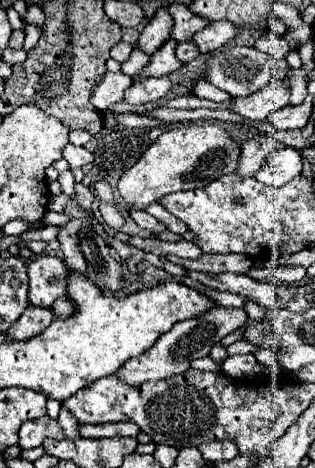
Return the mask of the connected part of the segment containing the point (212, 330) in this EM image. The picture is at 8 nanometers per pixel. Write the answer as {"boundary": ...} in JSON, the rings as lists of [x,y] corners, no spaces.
{"boundary":[[[213,306],[205,314],[201,314],[197,318],[183,320],[175,324],[149,350],[145,350],[137,358],[127,360],[117,376],[121,380],[125,380],[125,384],[129,384],[129,386],[139,386],[139,384],[143,384],[147,380],[161,380],[161,378],[171,378],[175,374],[181,374],[181,372],[185,372],[189,368],[191,360],[209,356],[209,350],[213,348],[213,344],[217,344],[227,334],[239,330],[241,326],[245,326],[247,320],[249,320],[249,316],[247,316],[247,312],[243,308]]]}

